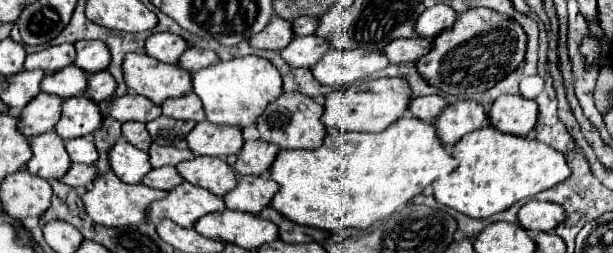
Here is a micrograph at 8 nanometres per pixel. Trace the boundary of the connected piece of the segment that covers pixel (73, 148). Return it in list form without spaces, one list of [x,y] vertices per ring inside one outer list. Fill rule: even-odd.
[[[87,138],[67,140],[67,152],[69,152],[73,162],[81,162],[81,164],[95,164],[97,158],[99,158],[95,144]]]

